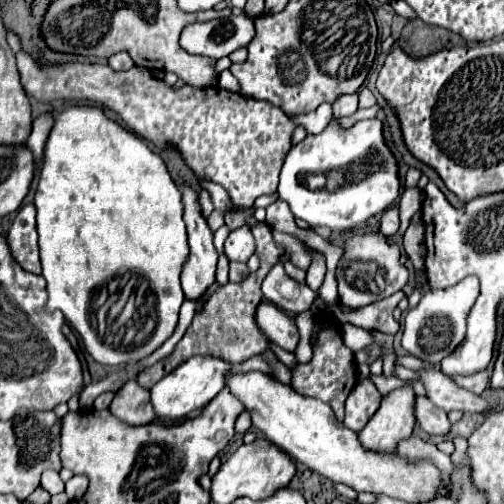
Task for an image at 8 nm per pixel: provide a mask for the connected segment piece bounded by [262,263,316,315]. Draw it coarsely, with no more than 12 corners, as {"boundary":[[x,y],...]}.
{"boundary":[[276,263],[262,293],[290,315],[308,311],[316,293]]}

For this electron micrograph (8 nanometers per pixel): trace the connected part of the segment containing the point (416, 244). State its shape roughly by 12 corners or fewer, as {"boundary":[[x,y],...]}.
{"boundary":[[424,227],[406,229],[404,249],[416,277],[424,275]]}

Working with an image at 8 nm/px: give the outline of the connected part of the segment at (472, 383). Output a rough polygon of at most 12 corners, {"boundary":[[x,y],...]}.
{"boundary":[[486,371],[454,377],[462,389],[480,395],[488,385]]}

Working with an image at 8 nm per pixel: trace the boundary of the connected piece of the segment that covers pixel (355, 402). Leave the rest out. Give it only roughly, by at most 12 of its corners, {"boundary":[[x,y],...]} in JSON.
{"boundary":[[360,379],[346,399],[344,425],[362,431],[382,395]]}

